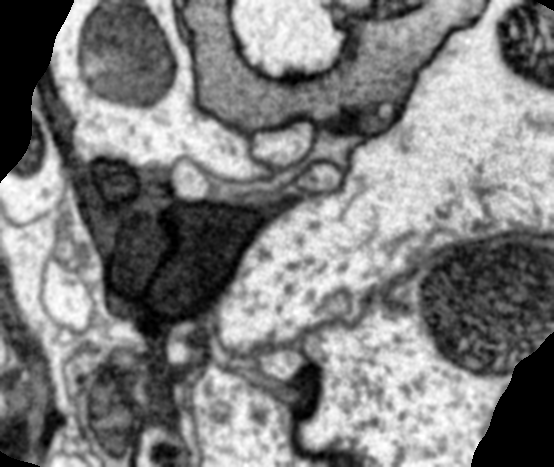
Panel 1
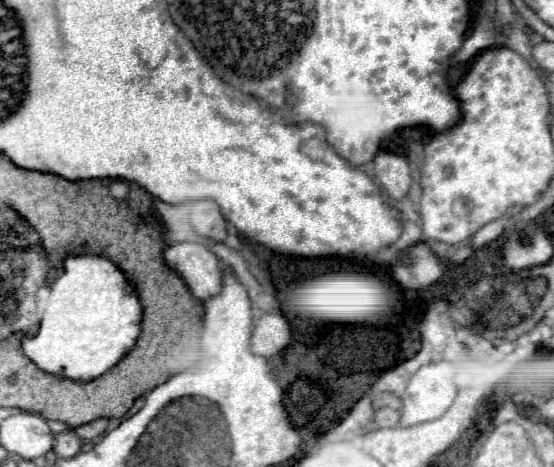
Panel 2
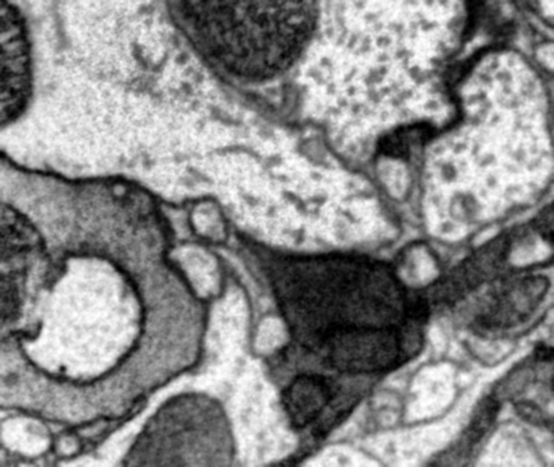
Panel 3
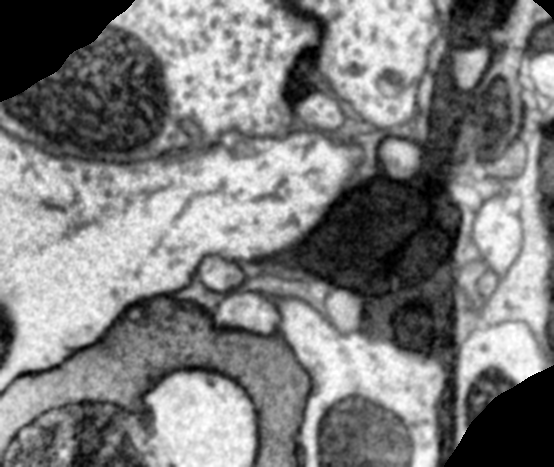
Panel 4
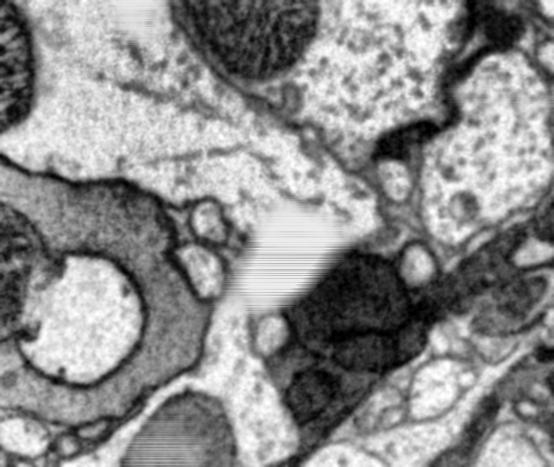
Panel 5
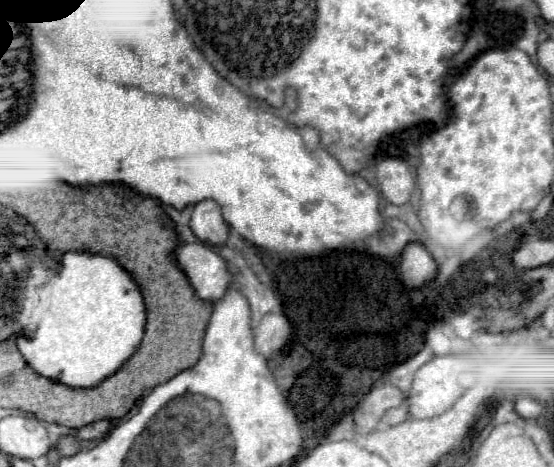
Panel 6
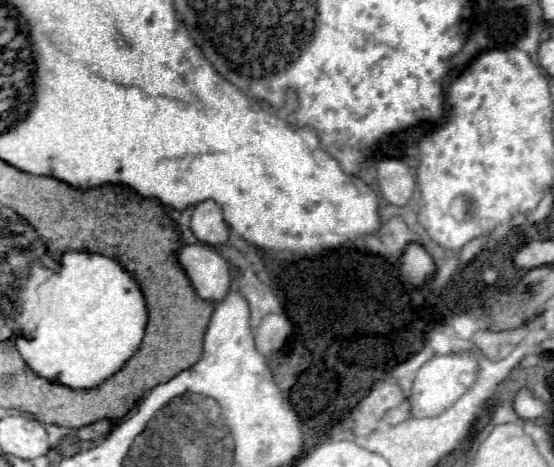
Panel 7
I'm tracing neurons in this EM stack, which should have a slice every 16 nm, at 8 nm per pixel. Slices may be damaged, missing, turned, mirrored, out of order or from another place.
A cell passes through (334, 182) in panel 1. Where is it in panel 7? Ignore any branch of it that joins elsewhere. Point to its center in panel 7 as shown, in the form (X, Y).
(208, 224)

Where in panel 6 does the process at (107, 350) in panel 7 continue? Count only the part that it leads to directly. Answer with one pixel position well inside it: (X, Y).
(93, 313)

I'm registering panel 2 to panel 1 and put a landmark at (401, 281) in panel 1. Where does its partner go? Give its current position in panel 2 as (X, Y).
(265, 101)

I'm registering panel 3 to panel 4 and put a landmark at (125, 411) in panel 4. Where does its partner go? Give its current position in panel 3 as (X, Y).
(44, 251)

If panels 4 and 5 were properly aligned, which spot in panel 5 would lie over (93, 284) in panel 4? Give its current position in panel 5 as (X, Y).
(111, 139)

